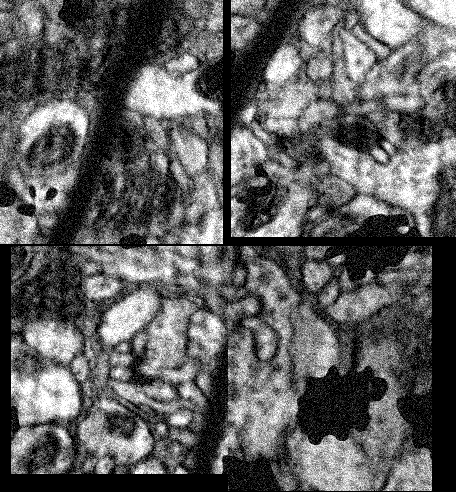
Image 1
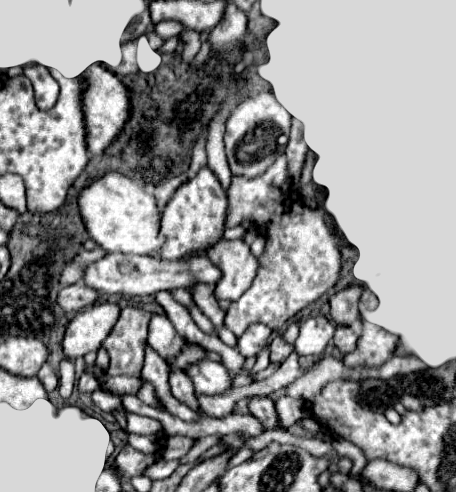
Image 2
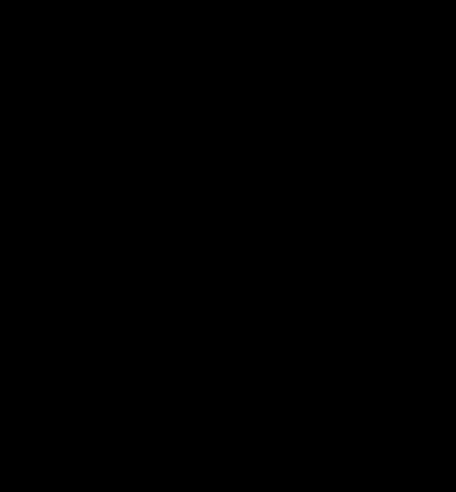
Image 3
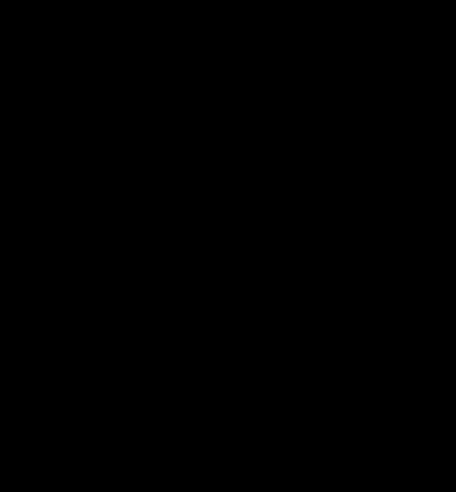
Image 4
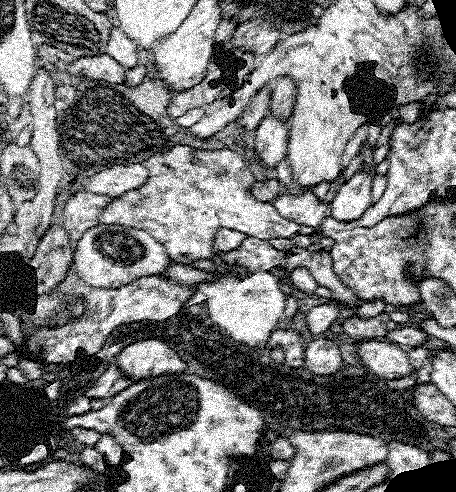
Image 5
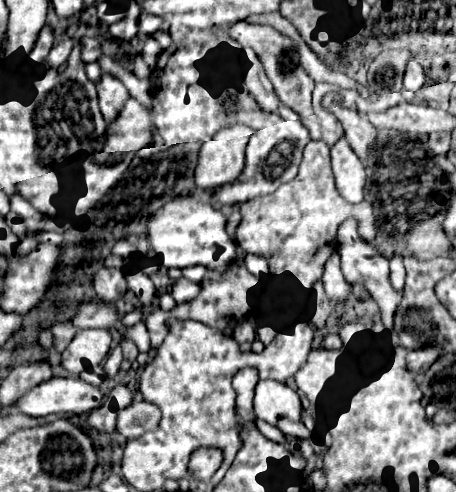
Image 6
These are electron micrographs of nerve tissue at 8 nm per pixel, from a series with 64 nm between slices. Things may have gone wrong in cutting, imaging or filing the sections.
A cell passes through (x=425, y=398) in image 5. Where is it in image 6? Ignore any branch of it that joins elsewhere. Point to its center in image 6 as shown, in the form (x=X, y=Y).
(x=25, y=377)

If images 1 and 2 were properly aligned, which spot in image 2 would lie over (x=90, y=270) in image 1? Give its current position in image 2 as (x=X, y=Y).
(x=62, y=282)

